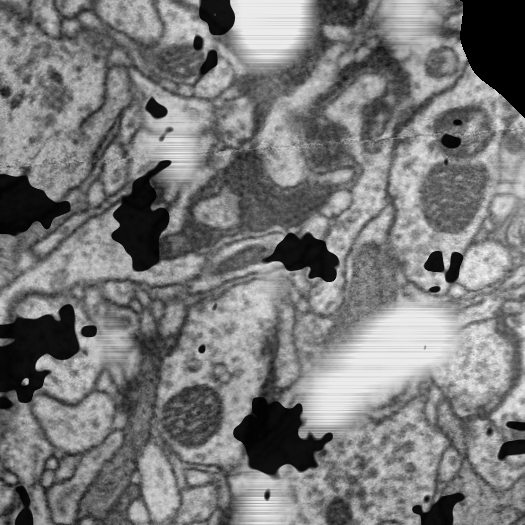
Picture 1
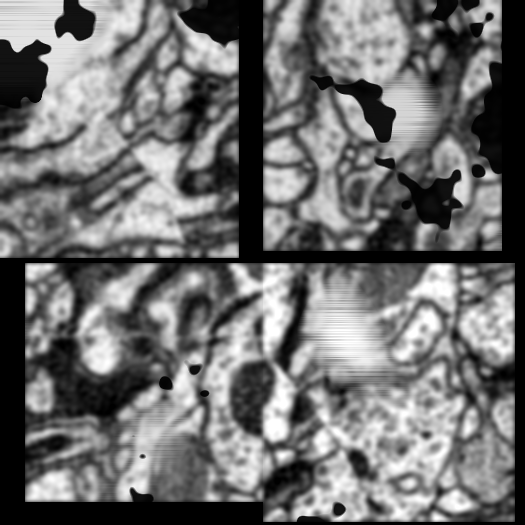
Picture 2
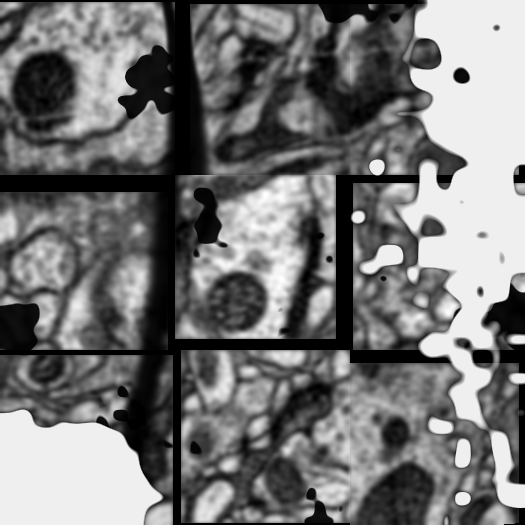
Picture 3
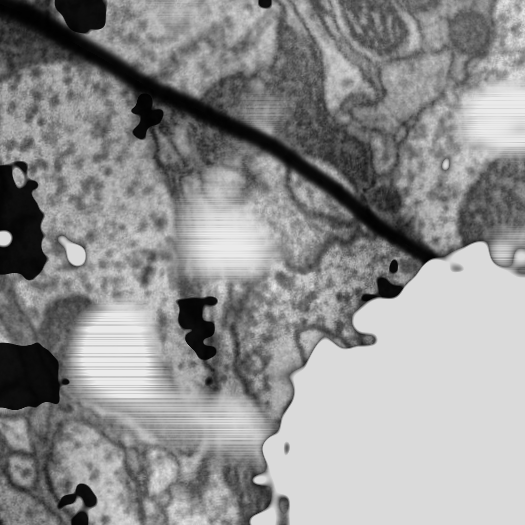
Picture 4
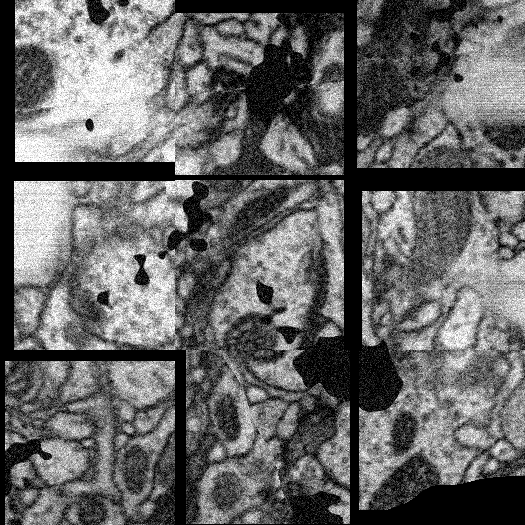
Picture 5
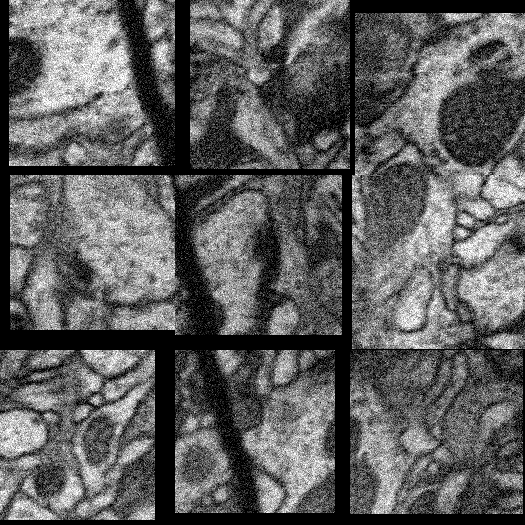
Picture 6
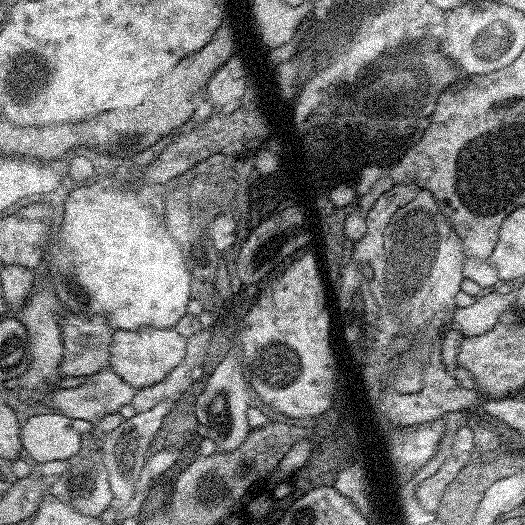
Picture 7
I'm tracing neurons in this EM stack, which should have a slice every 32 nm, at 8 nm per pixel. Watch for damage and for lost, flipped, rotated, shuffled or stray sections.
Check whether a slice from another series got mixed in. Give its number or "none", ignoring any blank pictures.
4

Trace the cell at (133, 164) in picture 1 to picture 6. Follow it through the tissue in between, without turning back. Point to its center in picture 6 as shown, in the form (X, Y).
(164, 55)

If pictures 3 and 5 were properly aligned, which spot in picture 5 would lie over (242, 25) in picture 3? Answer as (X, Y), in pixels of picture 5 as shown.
(209, 57)

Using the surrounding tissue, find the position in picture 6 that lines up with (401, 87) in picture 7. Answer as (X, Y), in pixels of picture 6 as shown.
(381, 41)

